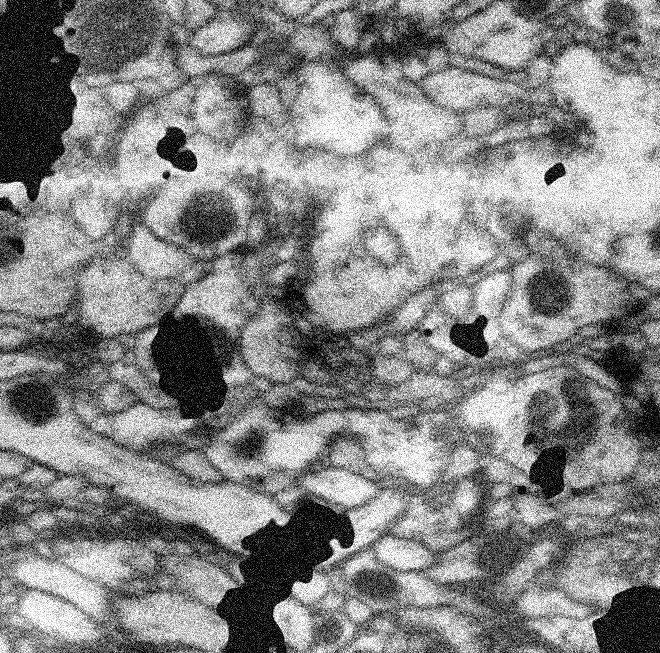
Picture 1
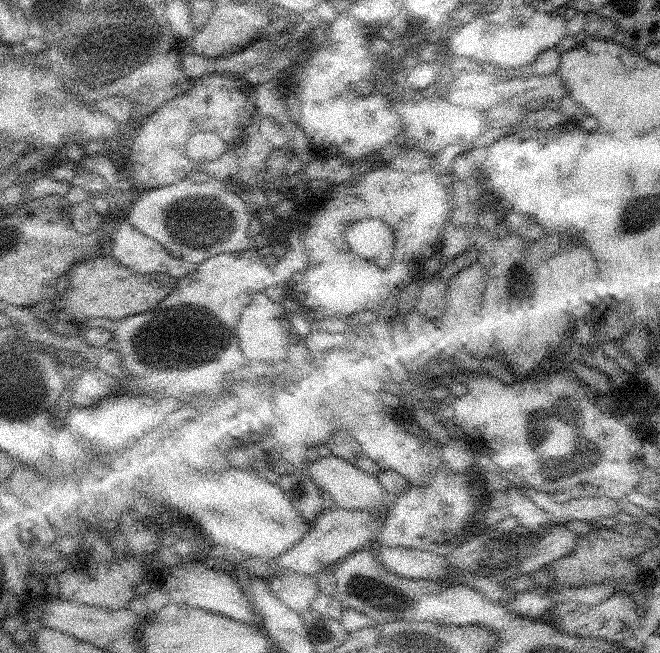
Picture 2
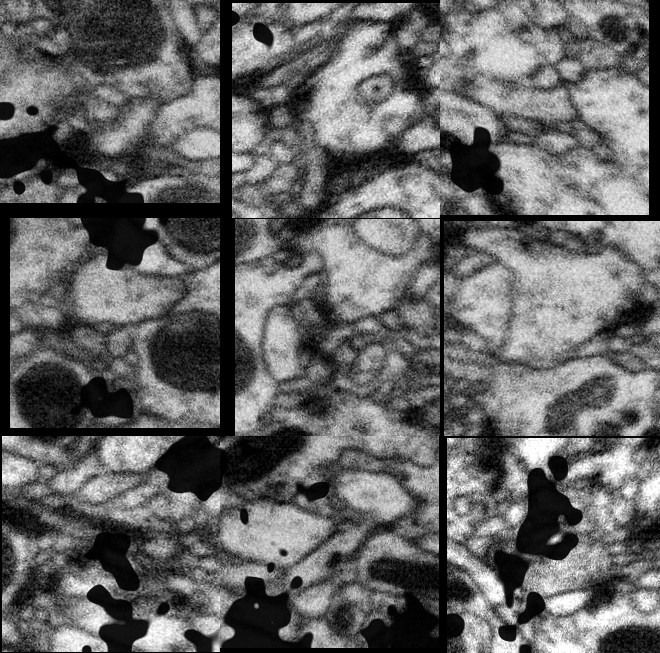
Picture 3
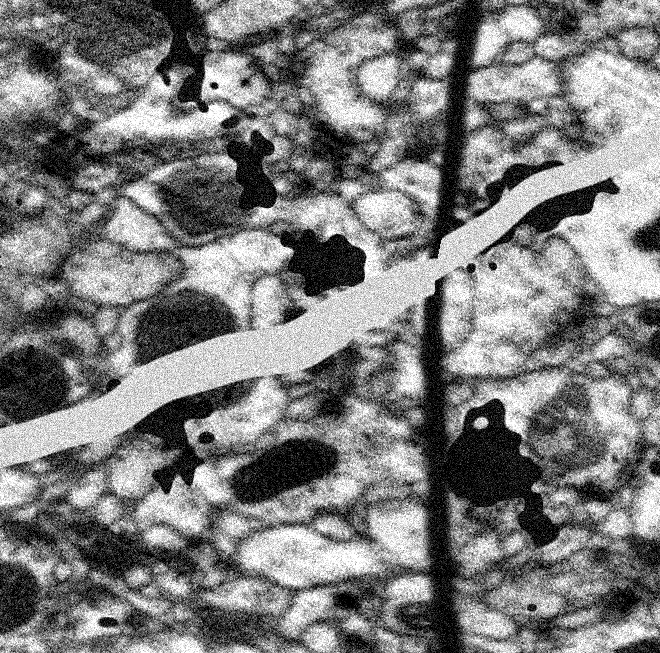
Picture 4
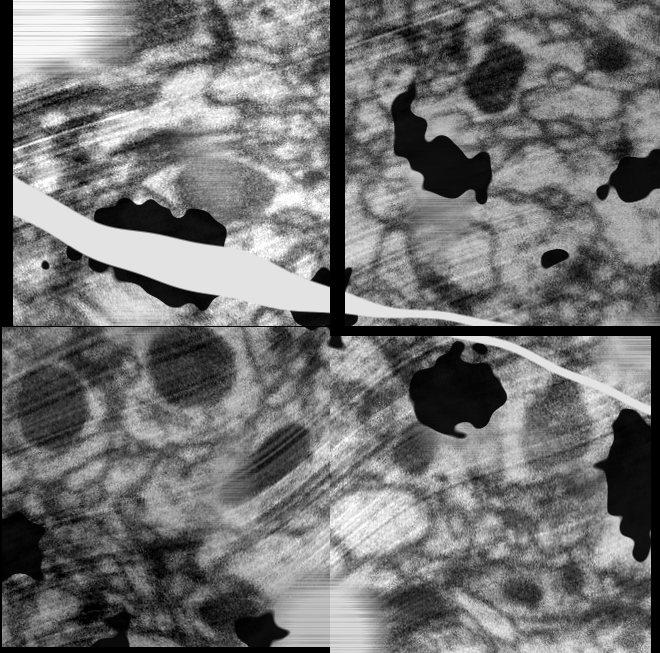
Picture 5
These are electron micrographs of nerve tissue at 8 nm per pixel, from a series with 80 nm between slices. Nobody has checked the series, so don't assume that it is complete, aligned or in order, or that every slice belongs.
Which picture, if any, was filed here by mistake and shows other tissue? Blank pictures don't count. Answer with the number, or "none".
none

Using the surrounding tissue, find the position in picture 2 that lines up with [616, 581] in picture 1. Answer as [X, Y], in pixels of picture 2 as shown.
[623, 570]

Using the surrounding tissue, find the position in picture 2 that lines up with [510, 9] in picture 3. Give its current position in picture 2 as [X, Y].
[513, 0]

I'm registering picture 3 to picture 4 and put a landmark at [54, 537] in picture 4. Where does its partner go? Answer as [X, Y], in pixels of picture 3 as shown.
[41, 511]

